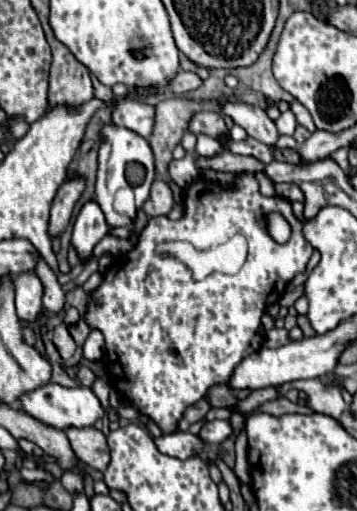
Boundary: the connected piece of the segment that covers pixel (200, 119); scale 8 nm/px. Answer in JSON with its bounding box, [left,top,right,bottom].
[189,112,229,138]

